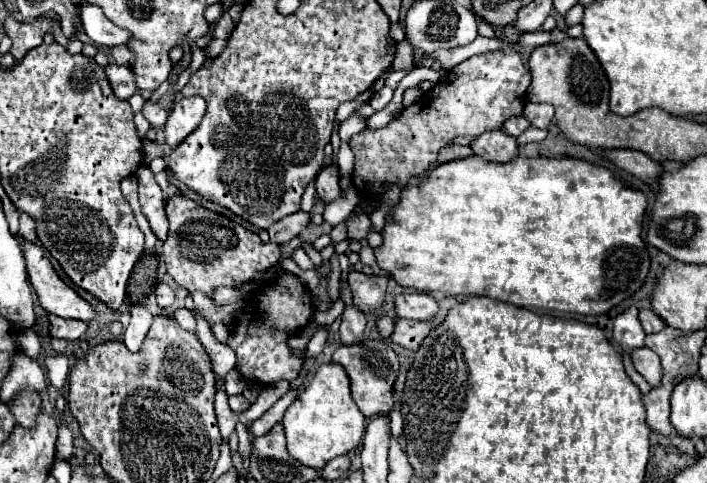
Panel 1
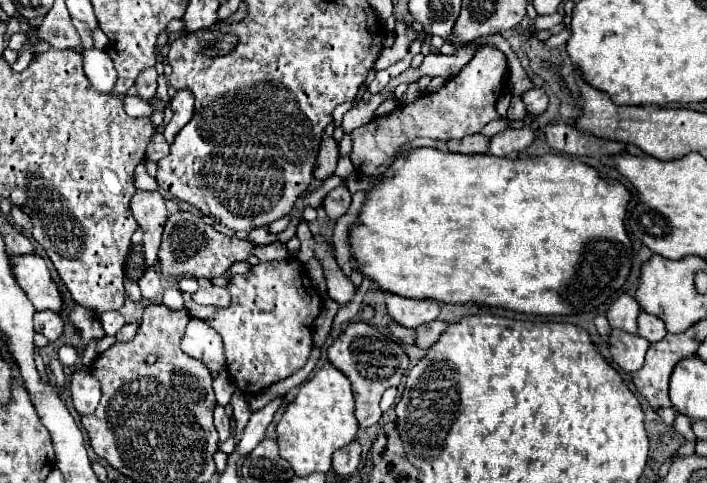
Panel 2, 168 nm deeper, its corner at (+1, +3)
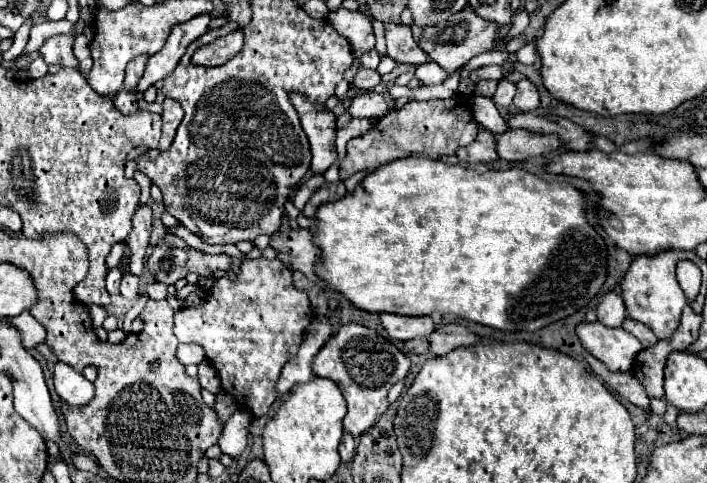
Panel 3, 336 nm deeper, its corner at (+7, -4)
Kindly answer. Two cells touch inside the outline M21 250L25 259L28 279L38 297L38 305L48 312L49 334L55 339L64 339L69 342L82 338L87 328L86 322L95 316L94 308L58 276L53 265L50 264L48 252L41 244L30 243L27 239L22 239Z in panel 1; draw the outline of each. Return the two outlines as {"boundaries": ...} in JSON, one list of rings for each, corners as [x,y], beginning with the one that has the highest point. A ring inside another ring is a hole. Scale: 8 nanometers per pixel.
{"boundaries":[[[[22,239],[21,250],[25,259],[28,279],[30,279],[36,297],[38,297],[38,305],[44,311],[64,319],[76,319],[84,322],[94,318],[94,308],[58,276],[52,267],[53,265],[50,264],[48,252],[41,244],[30,243],[27,239]]],[[[48,314],[48,323],[50,323],[49,334],[55,339],[64,339],[66,341],[77,341],[82,338],[86,331],[86,322],[76,319],[64,319],[56,315]]]]}

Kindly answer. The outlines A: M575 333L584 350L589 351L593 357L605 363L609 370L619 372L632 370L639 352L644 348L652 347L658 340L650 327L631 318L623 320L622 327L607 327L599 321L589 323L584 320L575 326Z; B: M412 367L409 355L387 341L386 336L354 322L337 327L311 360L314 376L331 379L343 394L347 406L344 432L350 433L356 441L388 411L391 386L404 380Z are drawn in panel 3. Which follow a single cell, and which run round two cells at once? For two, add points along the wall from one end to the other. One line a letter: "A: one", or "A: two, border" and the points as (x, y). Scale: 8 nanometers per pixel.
A: two, border (621, 328), (630, 332), (643, 348)
B: one

